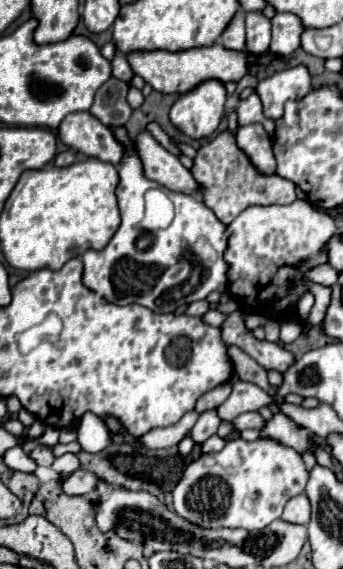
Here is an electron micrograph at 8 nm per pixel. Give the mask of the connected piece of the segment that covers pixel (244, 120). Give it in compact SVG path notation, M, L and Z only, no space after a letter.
M254 91L248 99L242 99L238 103L238 125L250 125L250 123L262 123L267 135L272 138L275 131L275 122L267 119L263 114L263 105L258 97L258 93Z

